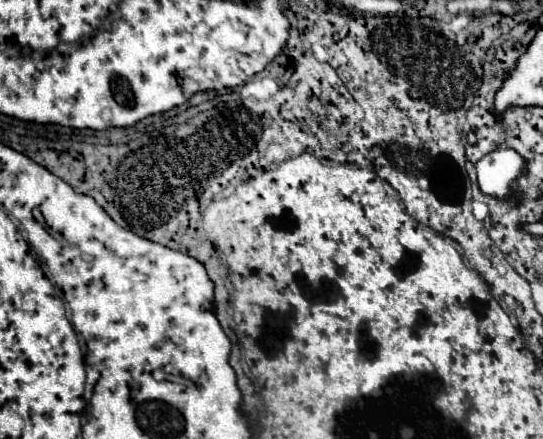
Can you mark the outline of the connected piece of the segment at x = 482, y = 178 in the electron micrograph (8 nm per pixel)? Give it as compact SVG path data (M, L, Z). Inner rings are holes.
M509 147L495 149L475 163L477 183L481 193L507 199L515 191L515 183L527 173L527 161Z

